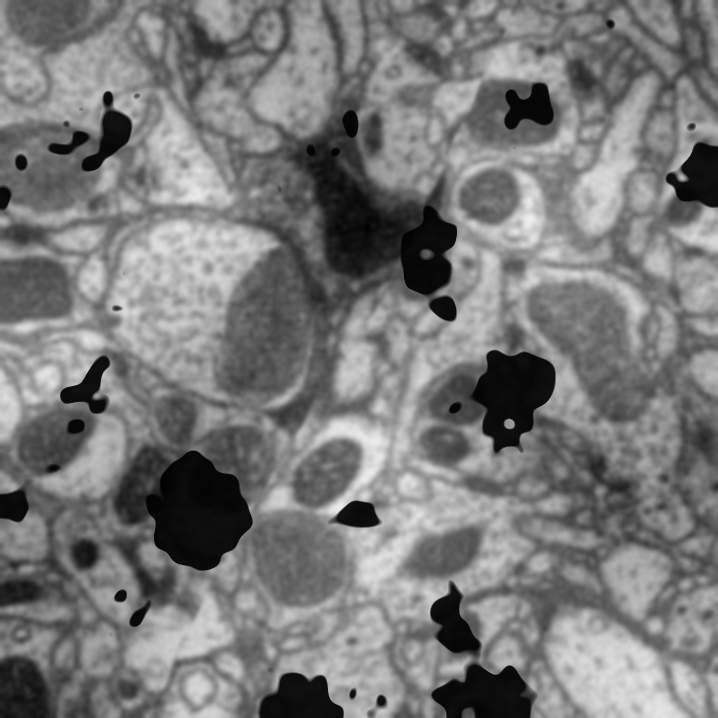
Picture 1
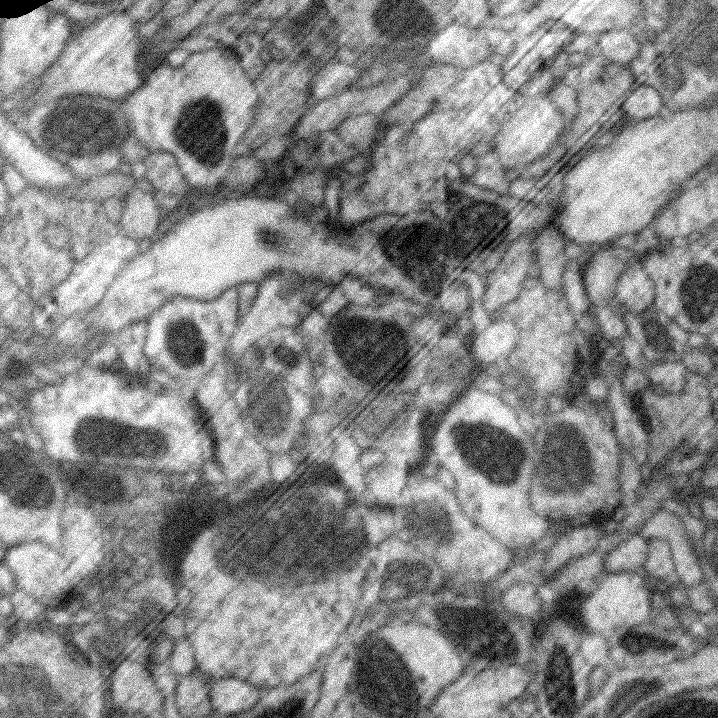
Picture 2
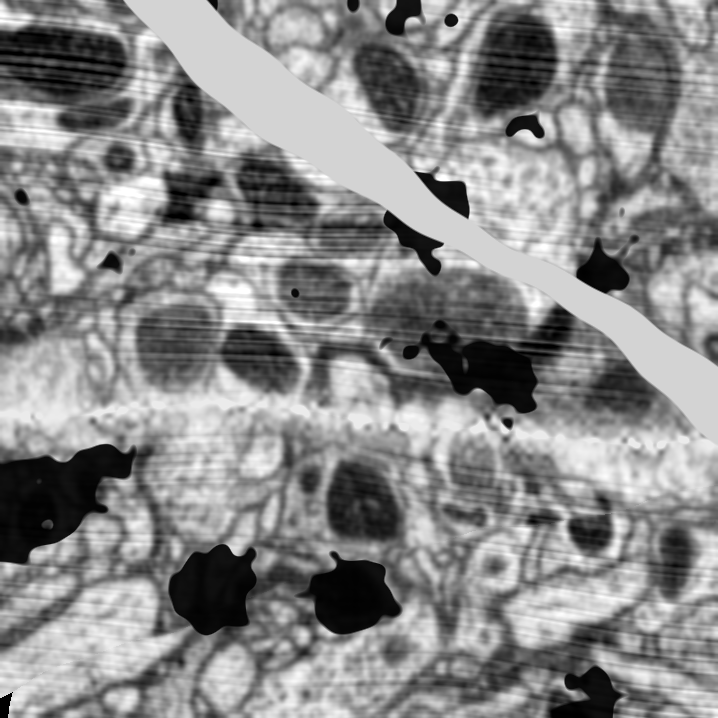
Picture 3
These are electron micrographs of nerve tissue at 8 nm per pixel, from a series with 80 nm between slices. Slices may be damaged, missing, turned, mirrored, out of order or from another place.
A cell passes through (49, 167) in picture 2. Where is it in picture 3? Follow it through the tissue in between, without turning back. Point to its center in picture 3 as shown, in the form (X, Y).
(716, 709)

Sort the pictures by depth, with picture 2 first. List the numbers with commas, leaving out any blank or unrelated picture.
2, 3, 1

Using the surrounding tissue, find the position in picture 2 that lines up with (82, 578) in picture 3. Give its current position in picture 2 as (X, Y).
(651, 234)

